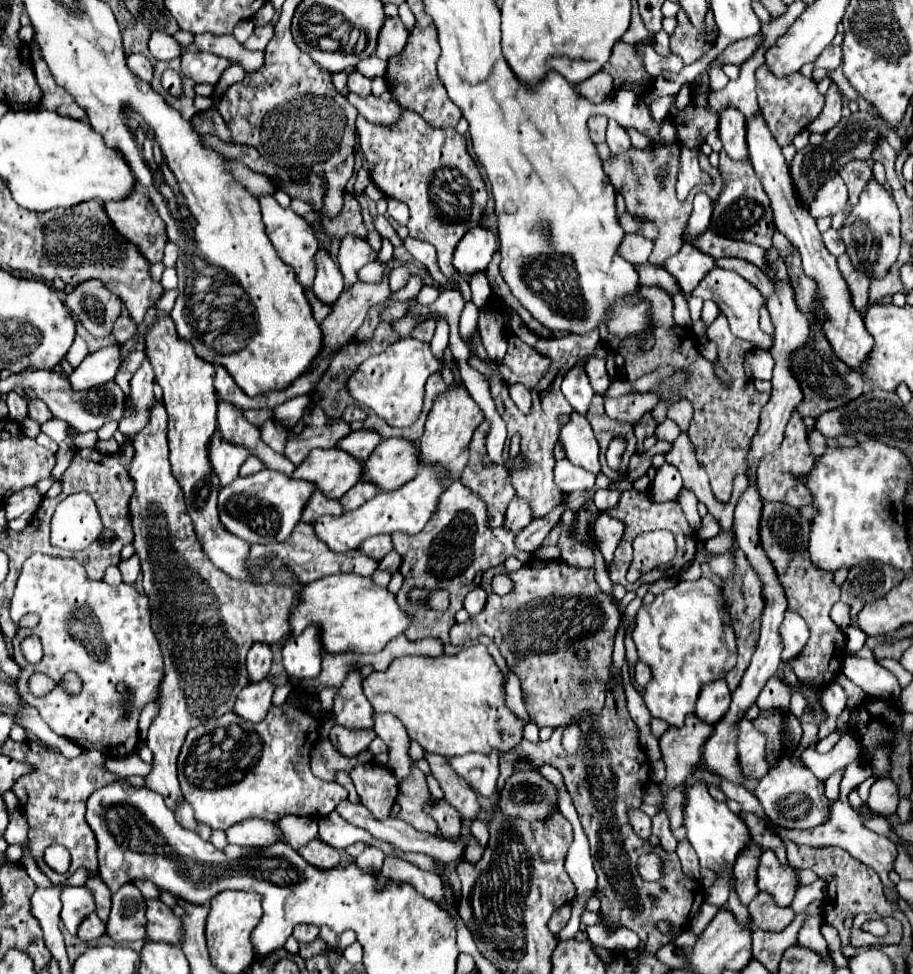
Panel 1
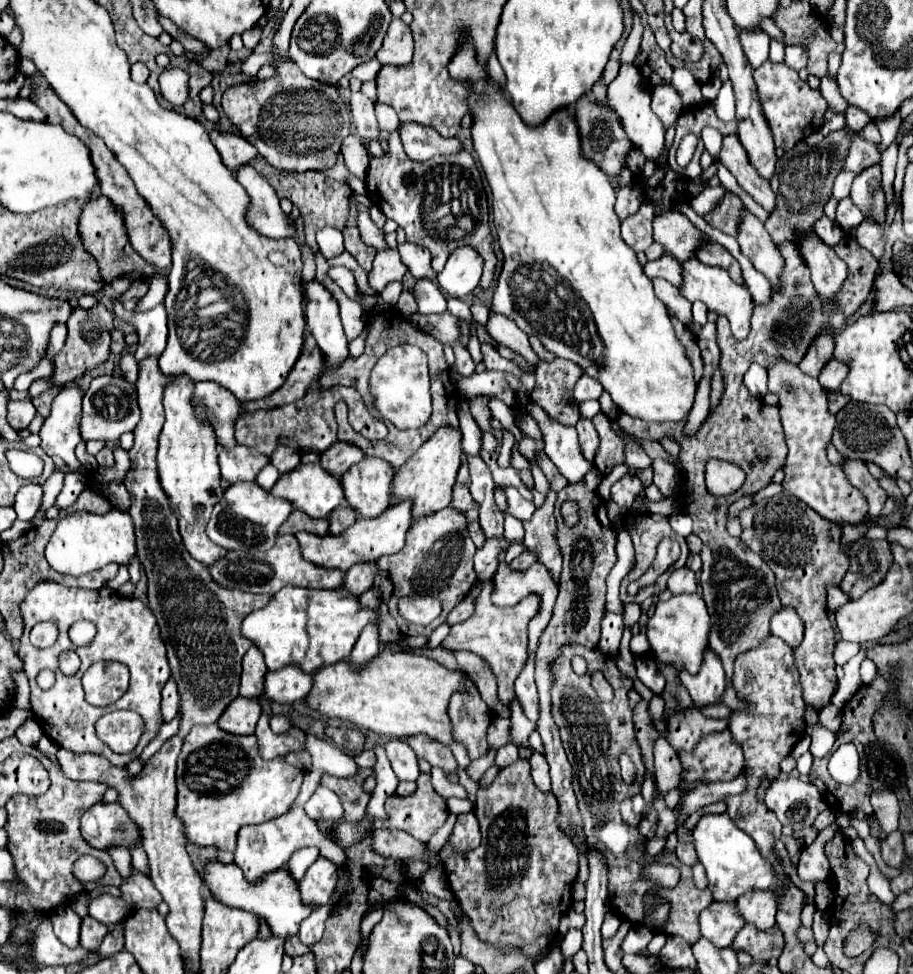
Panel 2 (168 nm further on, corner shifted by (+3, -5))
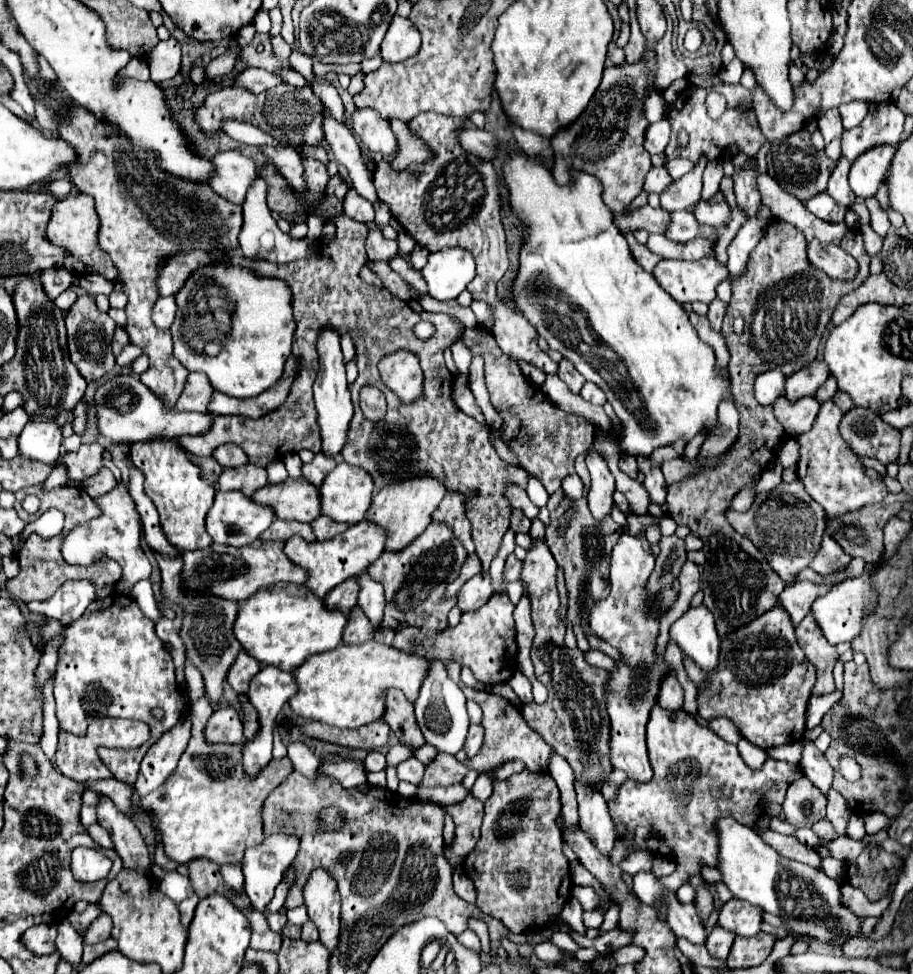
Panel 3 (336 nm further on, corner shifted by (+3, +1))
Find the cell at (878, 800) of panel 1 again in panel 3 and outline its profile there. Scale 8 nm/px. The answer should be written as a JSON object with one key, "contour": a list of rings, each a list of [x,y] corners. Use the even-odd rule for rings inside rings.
{"contour":[[[872,812],[872,814],[864,816],[864,828],[866,828],[866,834],[872,836],[872,834],[880,832],[888,822],[890,822],[888,816],[884,816],[882,812]]]}

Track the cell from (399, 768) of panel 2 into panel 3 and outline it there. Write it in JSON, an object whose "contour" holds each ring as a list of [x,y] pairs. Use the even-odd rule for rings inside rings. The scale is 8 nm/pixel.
{"contour":[[[412,756],[412,758],[398,764],[396,774],[398,774],[400,782],[410,782],[410,784],[418,786],[422,782],[422,776],[424,776],[424,764]]]}

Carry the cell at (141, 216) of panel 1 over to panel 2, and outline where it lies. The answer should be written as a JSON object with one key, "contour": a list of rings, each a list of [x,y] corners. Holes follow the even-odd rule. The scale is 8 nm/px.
{"contour":[[[102,194],[92,196],[92,200],[82,206],[78,226],[80,226],[80,236],[84,242],[84,248],[98,260],[98,264],[102,268],[102,278],[106,282],[112,282],[114,278],[122,278],[122,276],[148,280],[154,274],[154,266],[146,264],[146,260],[142,260],[138,256],[138,252],[134,252],[134,248],[130,248],[130,238],[128,238],[122,214],[110,202],[110,198],[102,196]]]}

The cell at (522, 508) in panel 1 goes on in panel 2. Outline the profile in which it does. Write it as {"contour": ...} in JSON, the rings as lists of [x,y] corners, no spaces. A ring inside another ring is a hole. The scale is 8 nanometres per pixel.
{"contour":[[[502,538],[502,540],[486,540],[482,548],[476,550],[474,556],[474,570],[478,572],[478,580],[492,580],[492,576],[498,570],[498,556],[502,552],[508,552],[508,548],[512,546],[510,540]]]}

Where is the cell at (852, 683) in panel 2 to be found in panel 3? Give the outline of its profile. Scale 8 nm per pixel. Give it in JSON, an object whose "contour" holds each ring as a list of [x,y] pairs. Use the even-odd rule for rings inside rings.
{"contour":[[[832,692],[828,696],[812,696],[808,702],[808,710],[806,710],[806,728],[812,730],[822,722],[822,716],[832,708],[834,702],[838,702],[842,698],[840,692]]]}

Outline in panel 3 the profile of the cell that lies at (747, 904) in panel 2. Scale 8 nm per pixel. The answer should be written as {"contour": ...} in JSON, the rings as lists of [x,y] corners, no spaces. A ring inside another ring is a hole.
{"contour":[[[730,900],[720,908],[718,914],[718,926],[722,926],[724,930],[734,932],[736,936],[754,936],[760,932],[760,916],[762,908],[758,906],[750,906],[750,902],[742,902],[742,900]]]}

